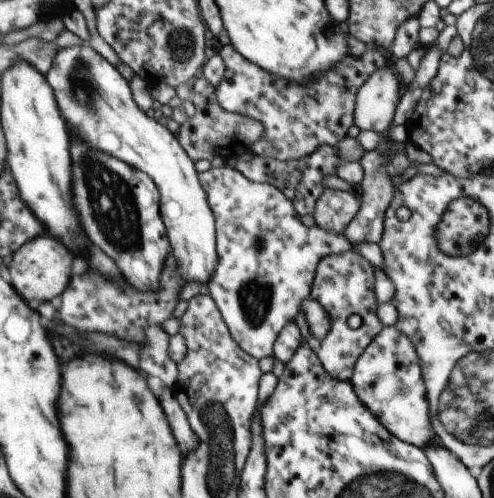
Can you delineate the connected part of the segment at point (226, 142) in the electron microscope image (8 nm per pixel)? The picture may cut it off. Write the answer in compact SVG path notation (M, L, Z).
M199 77L193 83L191 103L195 105L193 117L187 119L187 123L183 123L181 127L175 127L175 133L177 133L177 139L181 139L181 147L189 153L189 157L195 163L199 159L211 161L215 155L219 155L223 161L237 159L243 153L249 153L253 143L257 143L261 139L261 135L265 133L265 127L259 121L221 109L217 95L215 95L215 87L211 83L207 83L205 77Z

